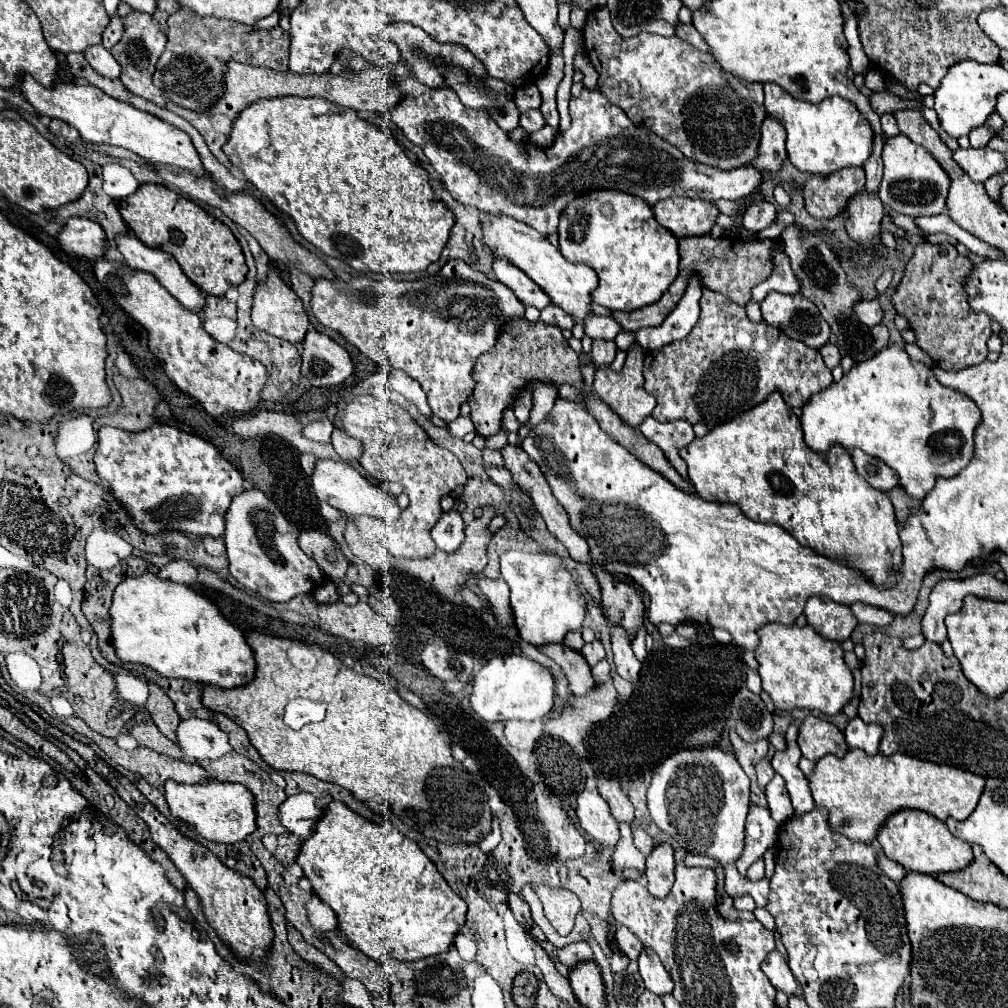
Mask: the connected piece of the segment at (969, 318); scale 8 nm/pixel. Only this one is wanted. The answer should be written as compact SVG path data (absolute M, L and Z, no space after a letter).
M948 242L916 246L912 258L904 268L904 278L892 296L898 314L904 314L918 338L918 346L928 352L938 368L964 370L984 362L988 355L987 340L992 334L988 316L976 314L968 308L964 296L964 276L972 262L956 252Z

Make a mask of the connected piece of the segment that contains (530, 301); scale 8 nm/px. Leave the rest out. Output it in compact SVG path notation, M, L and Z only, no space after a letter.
M494 260L494 274L502 284L506 284L516 294L516 298L524 306L534 306L538 310L550 306L550 296L546 296L536 282L524 276L524 272L520 272L518 268L512 268L512 264L508 264L506 260Z

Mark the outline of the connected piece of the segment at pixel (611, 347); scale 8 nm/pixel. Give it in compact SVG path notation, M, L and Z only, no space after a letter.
M612 340L592 342L592 360L596 366L610 366L614 356L616 356L616 344Z

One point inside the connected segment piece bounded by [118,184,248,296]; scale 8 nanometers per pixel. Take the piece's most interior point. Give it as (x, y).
(160, 218)

